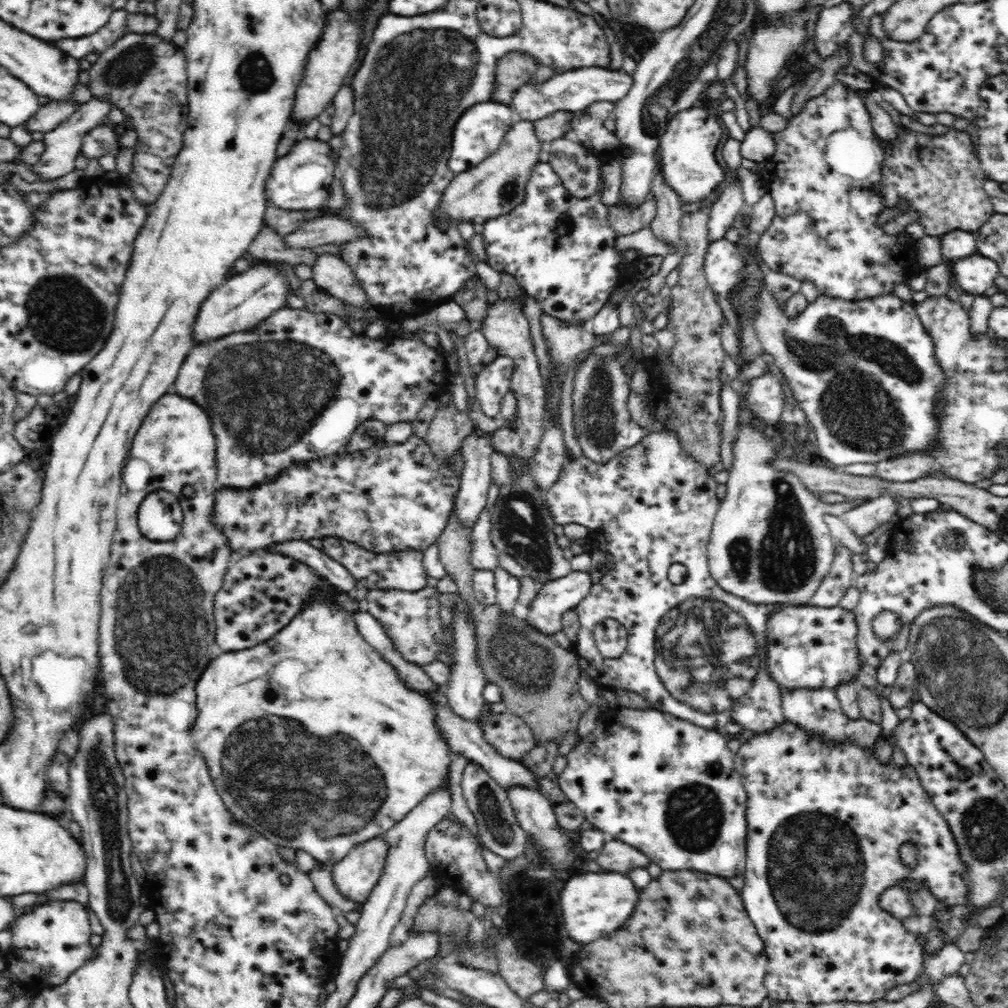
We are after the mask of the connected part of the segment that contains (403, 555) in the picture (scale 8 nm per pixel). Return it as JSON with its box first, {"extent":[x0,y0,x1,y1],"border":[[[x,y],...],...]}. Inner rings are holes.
{"extent":[322,537,428,592],"border":[[[334,537],[322,539],[322,541],[324,552],[336,562],[344,565],[352,577],[356,578],[356,584],[360,587],[368,588],[368,590],[398,589],[414,592],[426,586],[428,575],[422,564],[424,550],[408,548],[408,550],[398,550],[398,552],[376,554]]]}

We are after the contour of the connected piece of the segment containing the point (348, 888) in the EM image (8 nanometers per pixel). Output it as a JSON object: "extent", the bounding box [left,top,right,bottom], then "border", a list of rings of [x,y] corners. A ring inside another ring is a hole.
{"extent":[330,837,388,902],"border":[[[382,837],[355,846],[346,858],[330,866],[336,889],[354,902],[366,902],[383,874],[386,852],[388,841]]]}

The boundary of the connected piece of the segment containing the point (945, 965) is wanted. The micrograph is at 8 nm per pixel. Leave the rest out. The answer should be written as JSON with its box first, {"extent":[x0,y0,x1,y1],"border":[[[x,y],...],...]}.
{"extent":[923,944,964,986],"border":[[[944,944],[938,953],[929,955],[923,962],[926,981],[935,986],[946,975],[956,975],[964,964],[964,953],[955,944]]]}

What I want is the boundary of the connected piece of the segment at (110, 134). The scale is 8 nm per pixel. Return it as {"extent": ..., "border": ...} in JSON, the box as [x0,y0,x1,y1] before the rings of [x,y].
{"extent":[81,124,124,159],"border":[[[100,124],[86,133],[81,144],[81,154],[86,158],[99,159],[106,154],[116,154],[120,148],[118,139],[124,129],[124,124],[114,128]]]}

